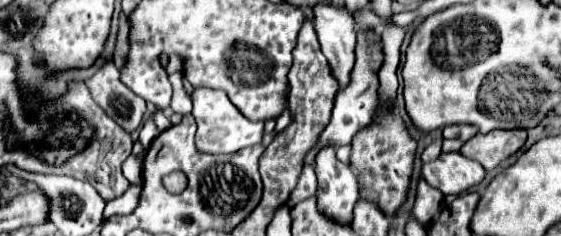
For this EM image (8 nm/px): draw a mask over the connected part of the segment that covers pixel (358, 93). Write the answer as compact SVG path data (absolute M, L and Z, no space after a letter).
M360 28L356 32L358 36L358 42L356 42L356 66L354 66L354 72L352 72L352 82L346 90L338 92L336 96L336 104L334 104L334 110L332 110L332 120L330 124L326 126L326 130L322 132L322 138L318 142L318 146L308 154L306 162L312 162L314 160L314 154L328 142L336 144L336 146L342 146L342 144L350 144L352 138L366 126L370 126L370 122L374 120L374 110L376 110L376 92L378 92L378 70L382 66L382 40L380 36L372 30L372 28Z

